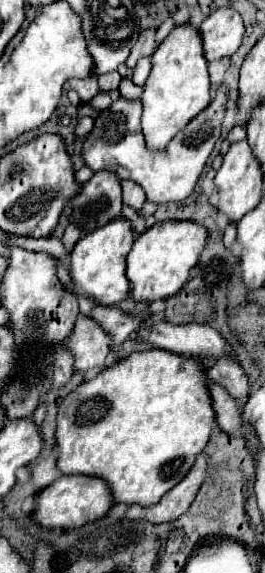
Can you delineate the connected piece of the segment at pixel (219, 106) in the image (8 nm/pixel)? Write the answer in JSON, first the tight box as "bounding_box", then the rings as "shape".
{"bounding_box":[83,83,227,203],"shape":[[[221,83],[217,89],[217,97],[167,143],[167,149],[153,151],[147,149],[141,131],[141,111],[143,111],[141,101],[119,97],[95,119],[95,127],[83,145],[83,159],[93,171],[111,169],[119,175],[119,179],[131,179],[139,183],[147,199],[153,203],[183,201],[195,191],[197,179],[203,173],[207,157],[211,155],[215,141],[221,135],[225,109],[227,109],[227,85]]]}

